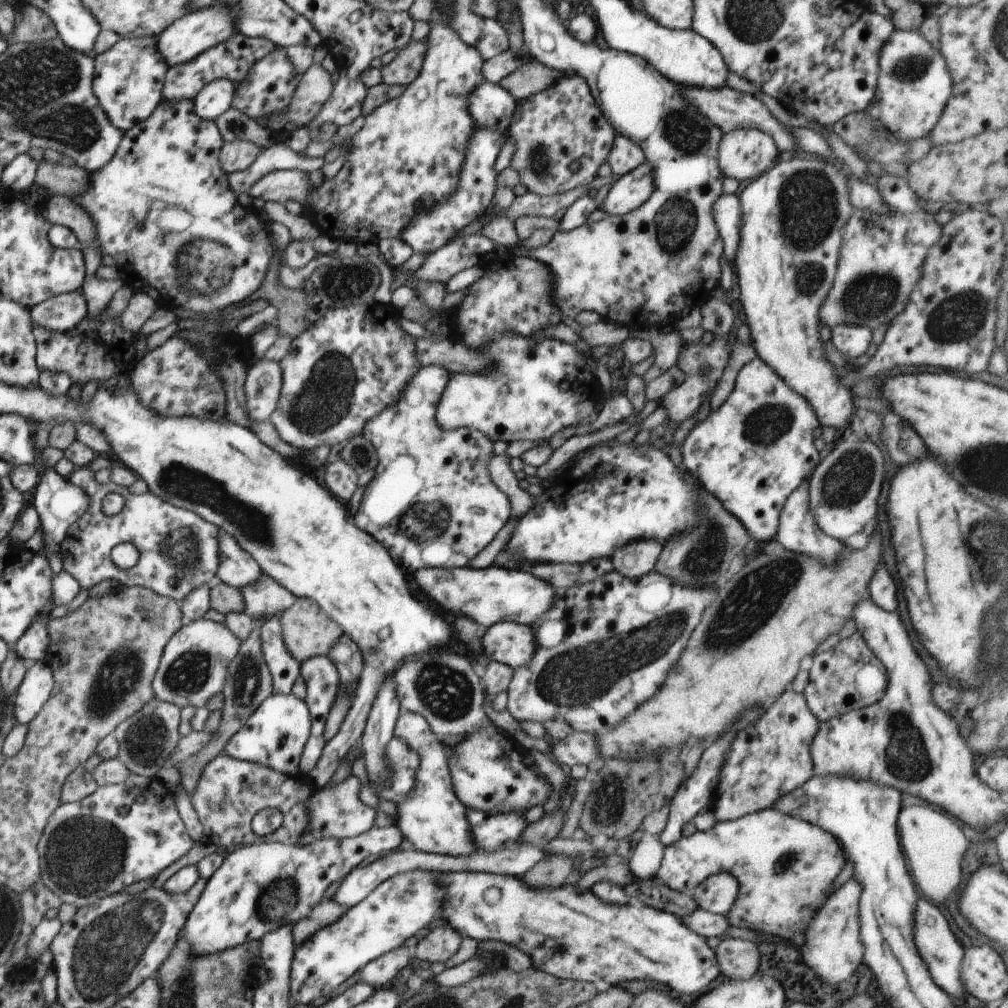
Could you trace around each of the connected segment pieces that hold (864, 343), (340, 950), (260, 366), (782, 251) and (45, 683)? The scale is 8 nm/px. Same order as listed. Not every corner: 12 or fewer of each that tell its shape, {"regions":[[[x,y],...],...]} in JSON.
{"regions":[[[838,324],[832,342],[854,360],[868,350],[872,332],[866,326]],[[432,872],[382,882],[295,948],[308,1005],[442,919]],[[260,360],[244,382],[248,418],[266,422],[282,390],[279,362]],[[783,156],[739,196],[758,356],[839,436],[852,394],[818,310],[846,170]],[[30,664],[14,701],[14,723],[28,725],[49,701],[54,676]]]}

